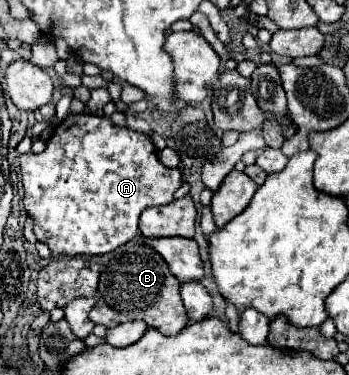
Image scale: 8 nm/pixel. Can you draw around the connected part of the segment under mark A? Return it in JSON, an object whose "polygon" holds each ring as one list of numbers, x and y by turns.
{"polygon":[[81,113,81,115,69,115,67,119,63,119,55,129,53,129,53,135,51,139,47,141,47,147,43,153,35,155,35,153,27,153,27,155,21,155,19,157,19,167,21,167,21,181,23,181,23,207,25,211,35,219,35,237,37,241,45,243,49,249,51,249,51,255,53,257,59,257,59,255,105,255,105,253,111,253,115,251,117,247,125,245,127,241,131,241,137,233,139,233,139,215,143,209,147,207,155,207,155,205,167,205,173,201,173,193,181,187,181,171,179,169,169,169,165,167,159,157,157,157,157,149,155,149,155,143,149,135,145,133,137,133,129,127,117,127,111,123,109,117,99,117,99,115,87,115,87,113]]}

